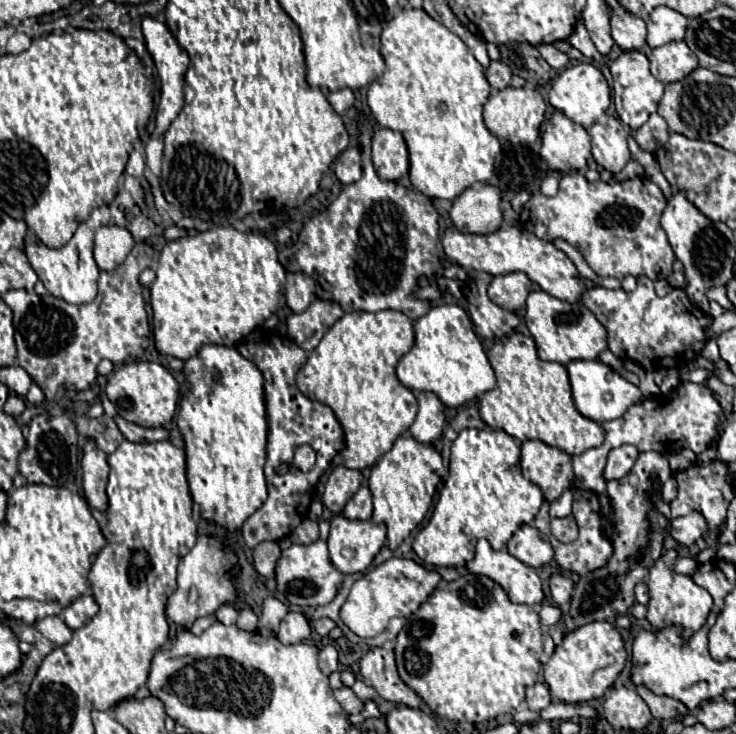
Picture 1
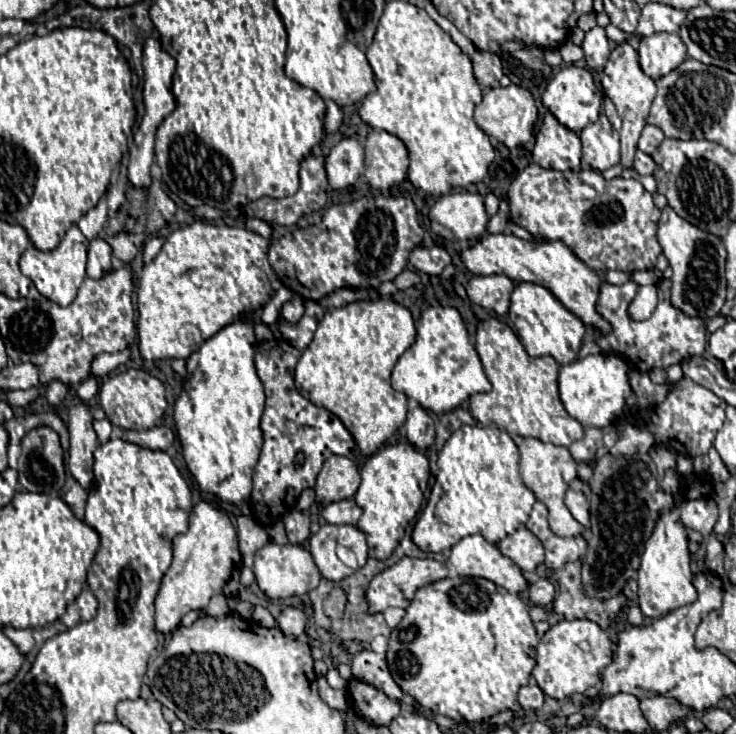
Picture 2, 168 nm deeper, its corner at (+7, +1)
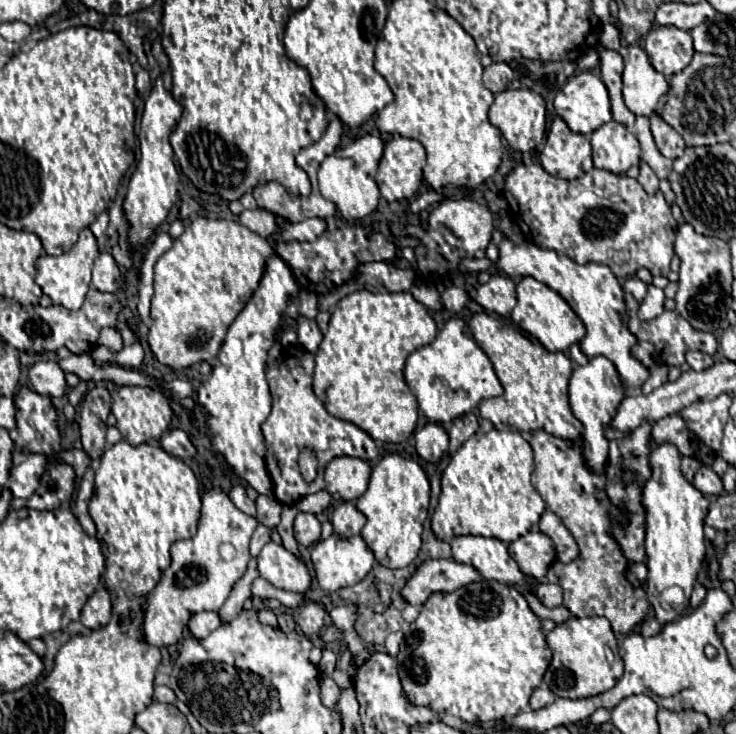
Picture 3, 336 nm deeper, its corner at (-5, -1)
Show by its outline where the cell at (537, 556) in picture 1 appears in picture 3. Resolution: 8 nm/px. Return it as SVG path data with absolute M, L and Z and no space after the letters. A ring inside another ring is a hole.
M532 528L528 534L520 536L516 542L508 546L510 556L516 560L522 574L530 578L542 578L546 576L546 570L556 558L556 550L552 540L540 532L538 528Z

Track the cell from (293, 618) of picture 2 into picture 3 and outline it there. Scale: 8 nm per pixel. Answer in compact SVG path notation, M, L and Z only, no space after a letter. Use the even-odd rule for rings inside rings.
M308 602L296 614L296 624L300 626L300 630L306 636L312 636L312 634L318 634L322 630L324 618L326 618L324 604L320 604L320 602Z

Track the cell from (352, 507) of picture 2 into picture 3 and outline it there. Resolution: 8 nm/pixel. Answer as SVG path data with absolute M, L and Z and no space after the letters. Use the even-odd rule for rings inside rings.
M342 502L334 508L332 514L332 528L334 534L350 538L350 536L358 536L360 530L366 524L366 516L362 512L356 510L356 506L352 502Z

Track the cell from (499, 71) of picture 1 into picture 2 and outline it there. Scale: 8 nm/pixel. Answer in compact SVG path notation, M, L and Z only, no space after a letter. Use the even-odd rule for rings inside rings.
M476 50L472 54L472 64L474 64L474 76L476 76L476 80L478 80L478 84L480 84L482 90L496 88L498 82L500 82L500 78L504 76L498 54Z

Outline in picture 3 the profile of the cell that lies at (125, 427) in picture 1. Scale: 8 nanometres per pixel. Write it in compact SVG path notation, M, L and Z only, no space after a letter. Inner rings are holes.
M170 430L170 432L166 432L160 438L160 444L162 444L162 448L168 454L172 454L176 458L182 458L182 460L192 458L196 454L194 444L190 442L190 438L188 438L188 434L184 430Z

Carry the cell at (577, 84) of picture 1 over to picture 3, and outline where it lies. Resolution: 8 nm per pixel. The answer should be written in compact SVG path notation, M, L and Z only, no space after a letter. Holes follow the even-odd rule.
M592 72L574 74L556 94L554 110L572 132L584 136L612 120L608 90Z

